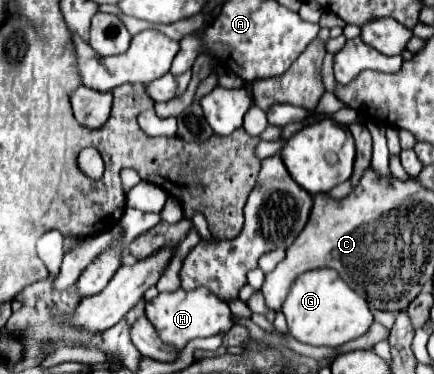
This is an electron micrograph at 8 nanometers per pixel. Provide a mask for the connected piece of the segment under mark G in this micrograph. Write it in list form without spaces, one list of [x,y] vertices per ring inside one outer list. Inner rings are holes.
[[[310,270],[292,284],[282,312],[288,322],[290,334],[304,344],[312,346],[340,346],[348,340],[362,336],[372,324],[368,302],[358,296],[334,270]]]

